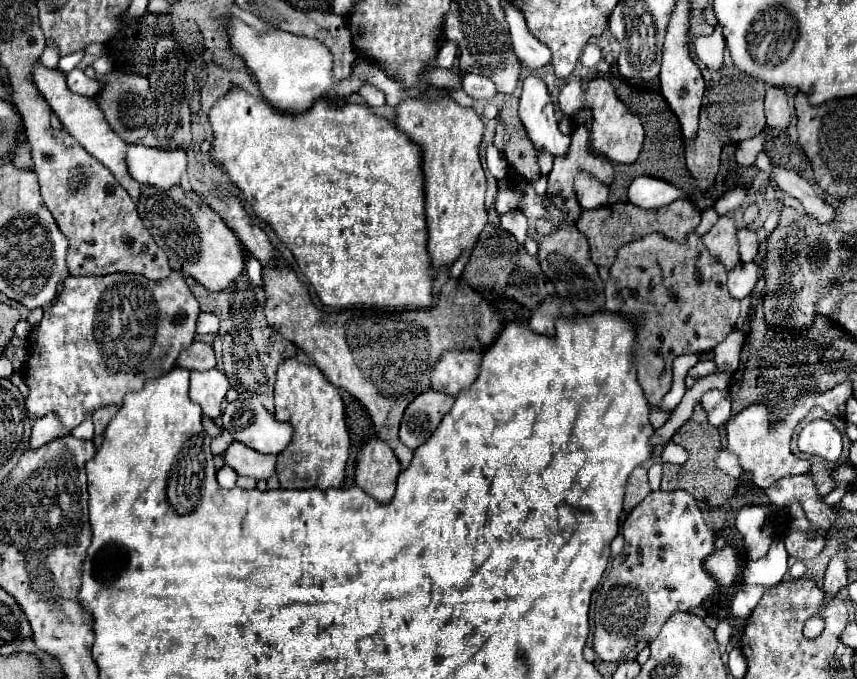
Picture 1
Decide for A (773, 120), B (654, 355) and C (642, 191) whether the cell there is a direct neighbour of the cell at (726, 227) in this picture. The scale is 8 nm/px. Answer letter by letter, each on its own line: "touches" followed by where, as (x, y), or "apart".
A: apart
B: touches (713, 254)
C: apart

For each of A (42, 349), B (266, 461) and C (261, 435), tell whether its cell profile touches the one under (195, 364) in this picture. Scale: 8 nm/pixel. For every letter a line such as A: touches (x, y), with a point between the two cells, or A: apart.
A: touches (182, 351)
B: apart
C: apart

